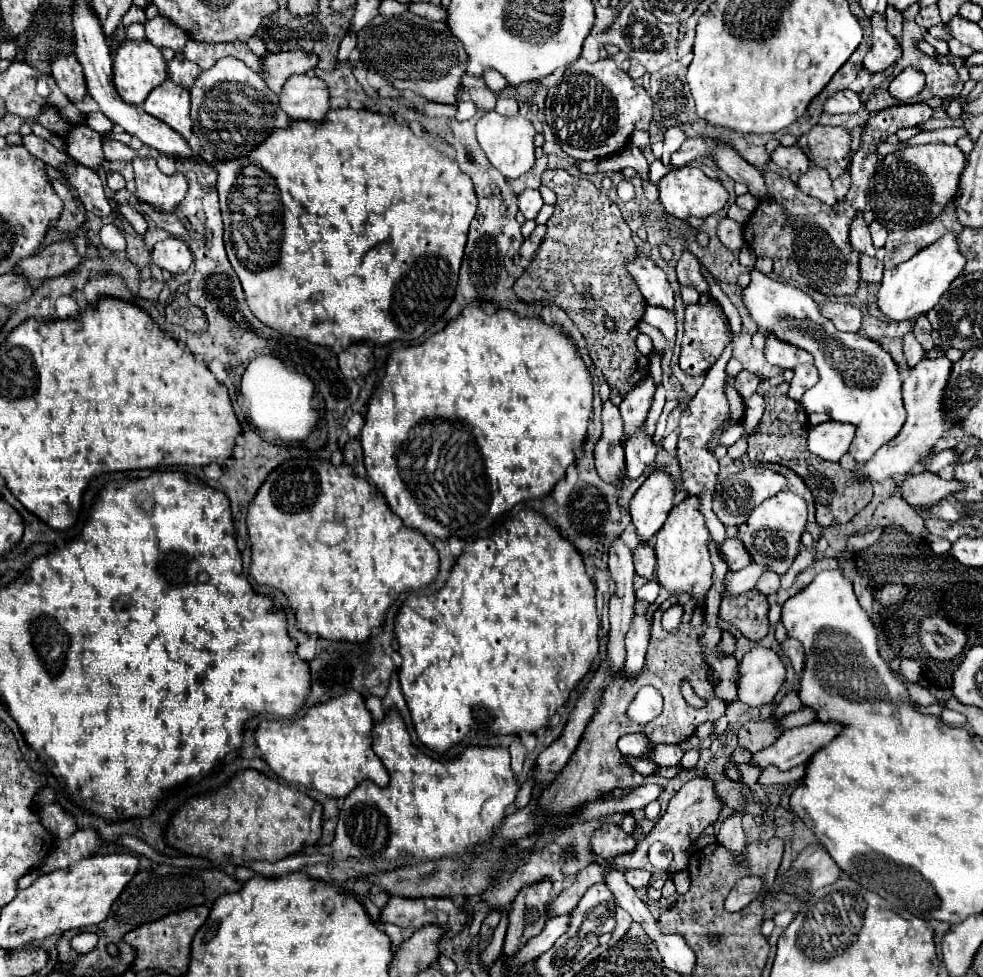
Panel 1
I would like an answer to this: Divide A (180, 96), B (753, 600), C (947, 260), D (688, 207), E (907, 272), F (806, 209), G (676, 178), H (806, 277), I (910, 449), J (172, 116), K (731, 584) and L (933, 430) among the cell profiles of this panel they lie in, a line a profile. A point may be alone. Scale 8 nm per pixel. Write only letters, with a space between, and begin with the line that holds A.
A J
B
C E
D G
F H
I L
K

